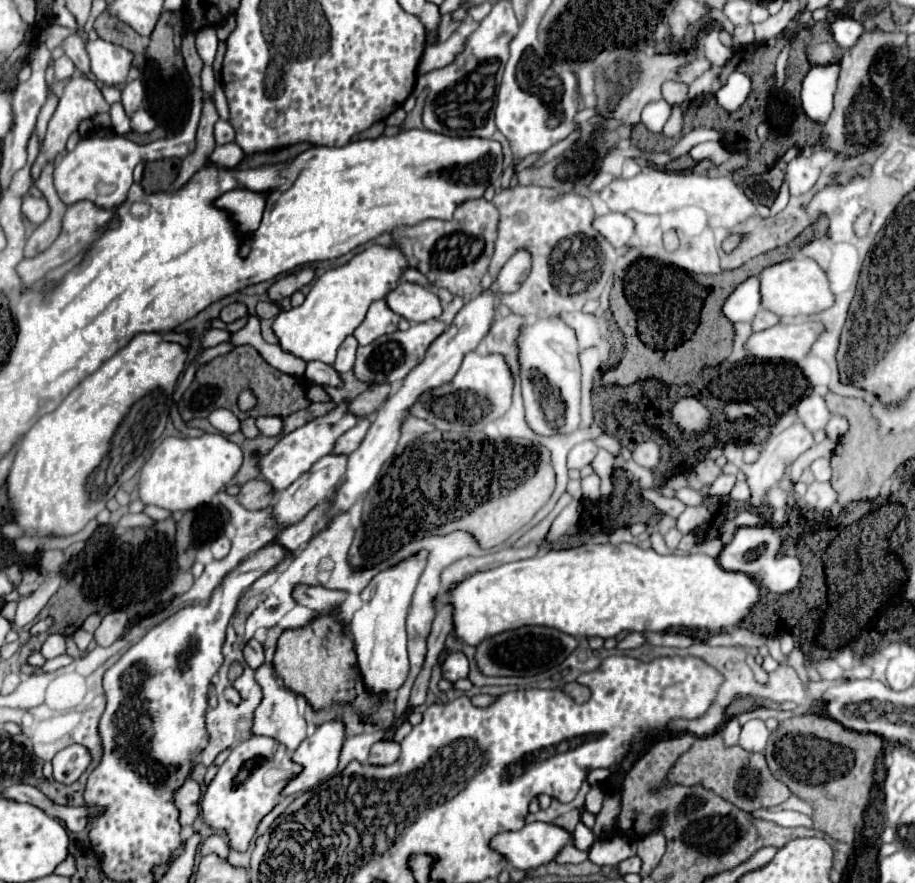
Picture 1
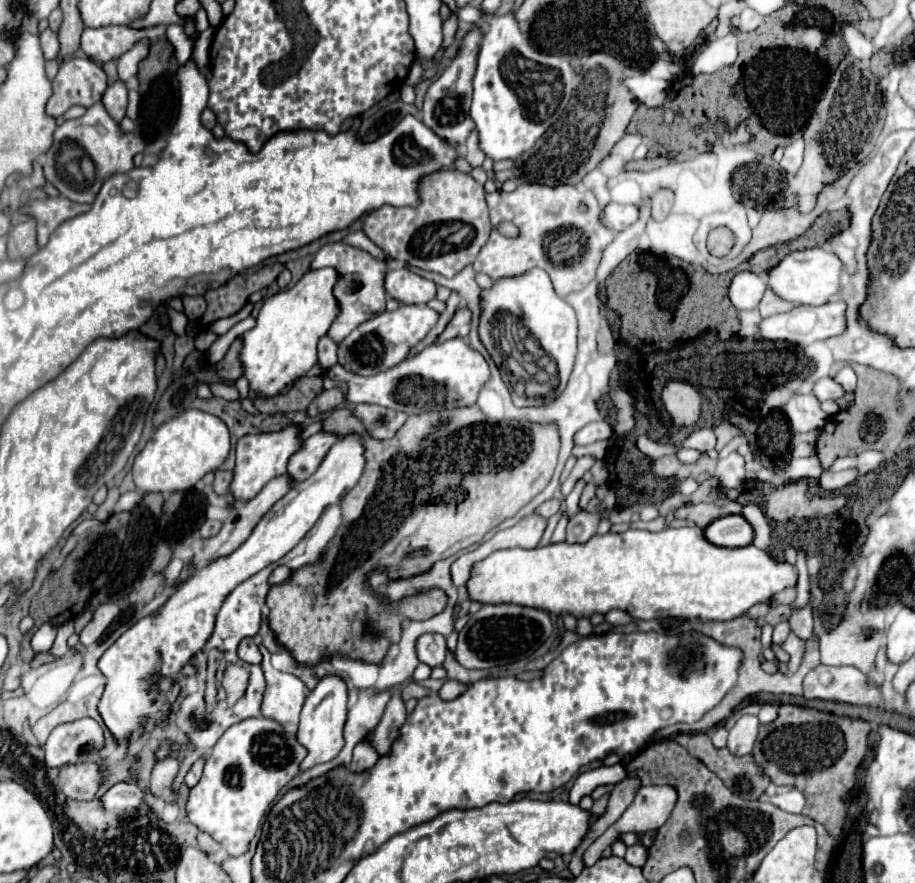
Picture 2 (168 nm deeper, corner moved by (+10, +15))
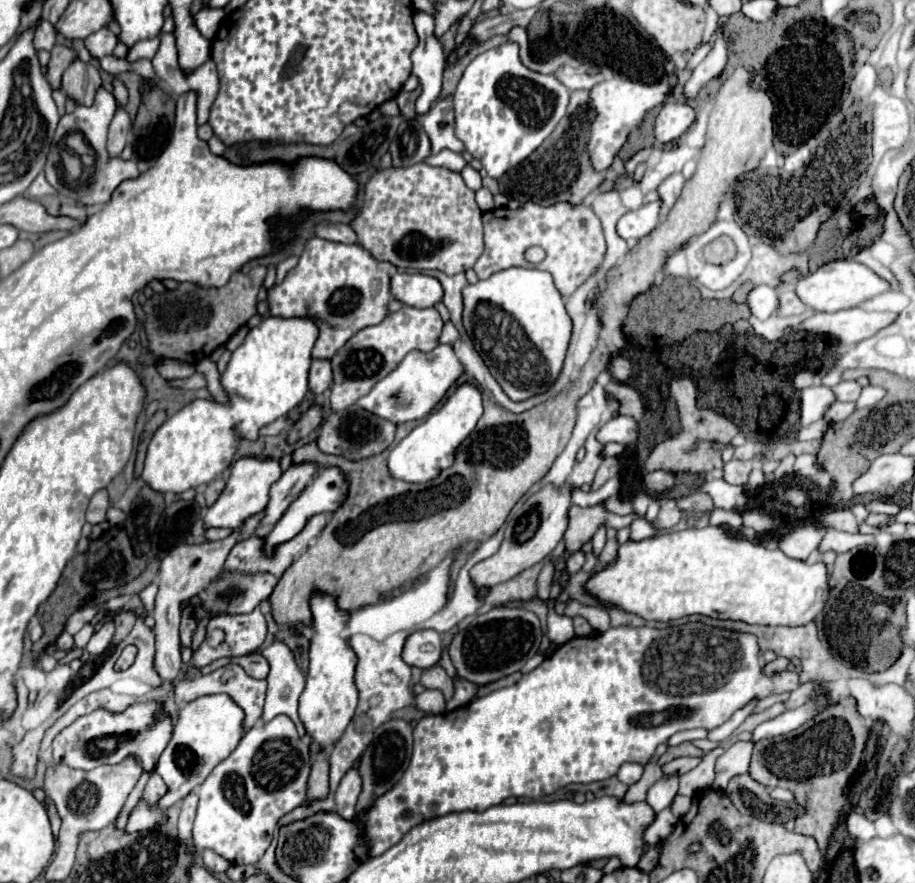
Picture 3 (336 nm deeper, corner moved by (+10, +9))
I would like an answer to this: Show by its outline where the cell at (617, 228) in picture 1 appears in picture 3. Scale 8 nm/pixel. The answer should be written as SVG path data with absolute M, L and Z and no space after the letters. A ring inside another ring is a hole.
M654 201L654 203L642 205L636 211L622 215L616 225L618 235L626 241L638 241L638 239L646 237L656 227L656 223L660 219L658 211L660 211L660 201Z

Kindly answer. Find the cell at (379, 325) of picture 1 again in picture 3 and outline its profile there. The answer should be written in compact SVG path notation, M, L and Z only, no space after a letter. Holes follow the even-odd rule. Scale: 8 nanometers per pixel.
M314 237L306 243L304 253L298 265L286 275L280 285L274 285L268 291L270 315L278 317L312 317L320 327L320 337L312 349L312 357L316 359L330 359L352 335L360 329L378 325L388 315L388 301L390 301L390 263L374 259L362 245L342 245L332 243L320 237Z

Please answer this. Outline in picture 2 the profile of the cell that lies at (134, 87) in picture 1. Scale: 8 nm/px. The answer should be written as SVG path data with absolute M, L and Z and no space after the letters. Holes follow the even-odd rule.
M122 81L112 83L112 85L106 89L106 93L104 93L104 97L102 97L102 103L104 103L108 115L110 115L116 123L120 123L120 121L124 119L124 115L126 115L126 105L128 105L128 89L126 89L126 85L124 85Z

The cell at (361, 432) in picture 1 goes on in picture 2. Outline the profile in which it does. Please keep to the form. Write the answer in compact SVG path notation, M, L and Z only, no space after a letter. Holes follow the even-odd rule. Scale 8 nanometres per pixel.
M316 433L302 443L302 447L288 461L288 477L292 483L308 479L326 457L328 449L336 443L336 437L330 433Z

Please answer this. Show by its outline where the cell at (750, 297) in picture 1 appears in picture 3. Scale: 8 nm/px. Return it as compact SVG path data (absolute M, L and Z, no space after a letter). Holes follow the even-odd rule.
M758 285L754 287L748 297L746 297L746 305L750 307L750 313L758 319L768 319L770 315L774 315L776 307L778 307L778 295L774 287L768 285Z

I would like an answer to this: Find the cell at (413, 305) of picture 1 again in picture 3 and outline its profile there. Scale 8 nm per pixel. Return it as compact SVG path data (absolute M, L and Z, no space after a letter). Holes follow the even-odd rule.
M396 273L390 283L392 295L404 305L426 309L434 307L442 299L442 285L438 279L422 273Z

